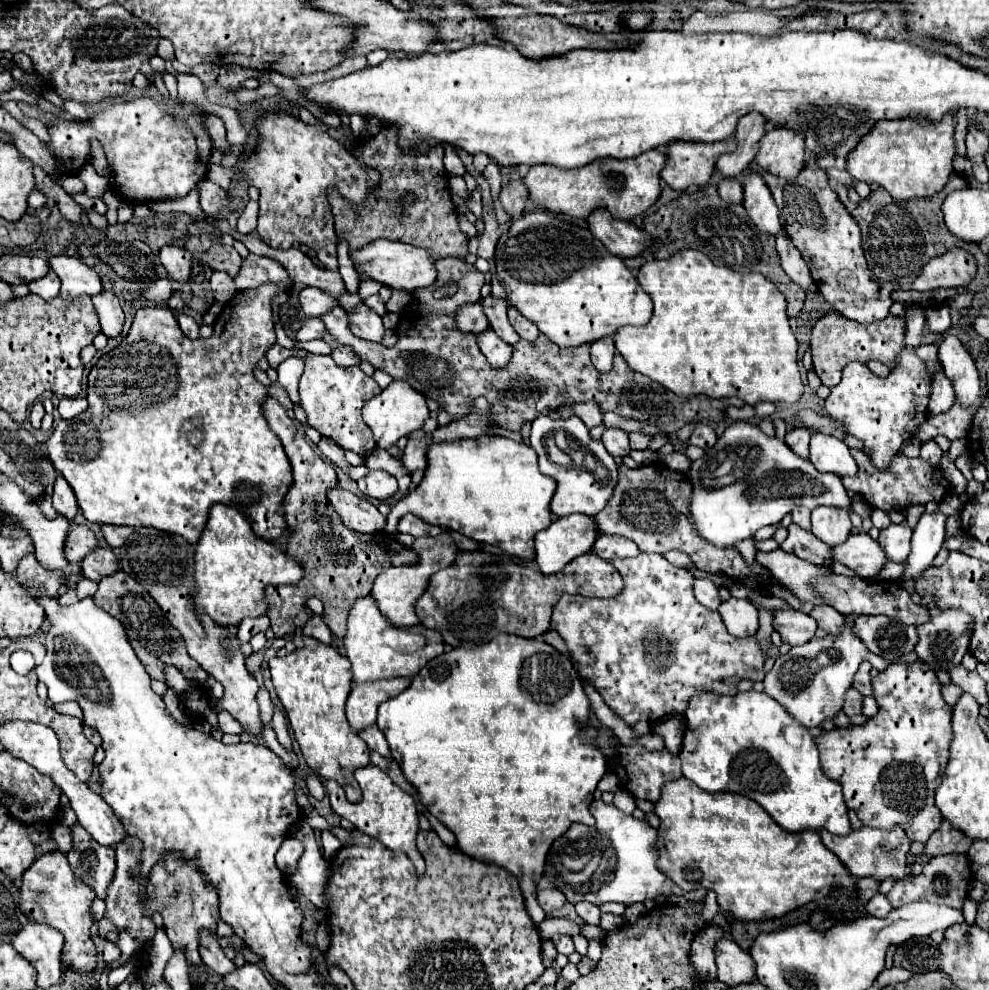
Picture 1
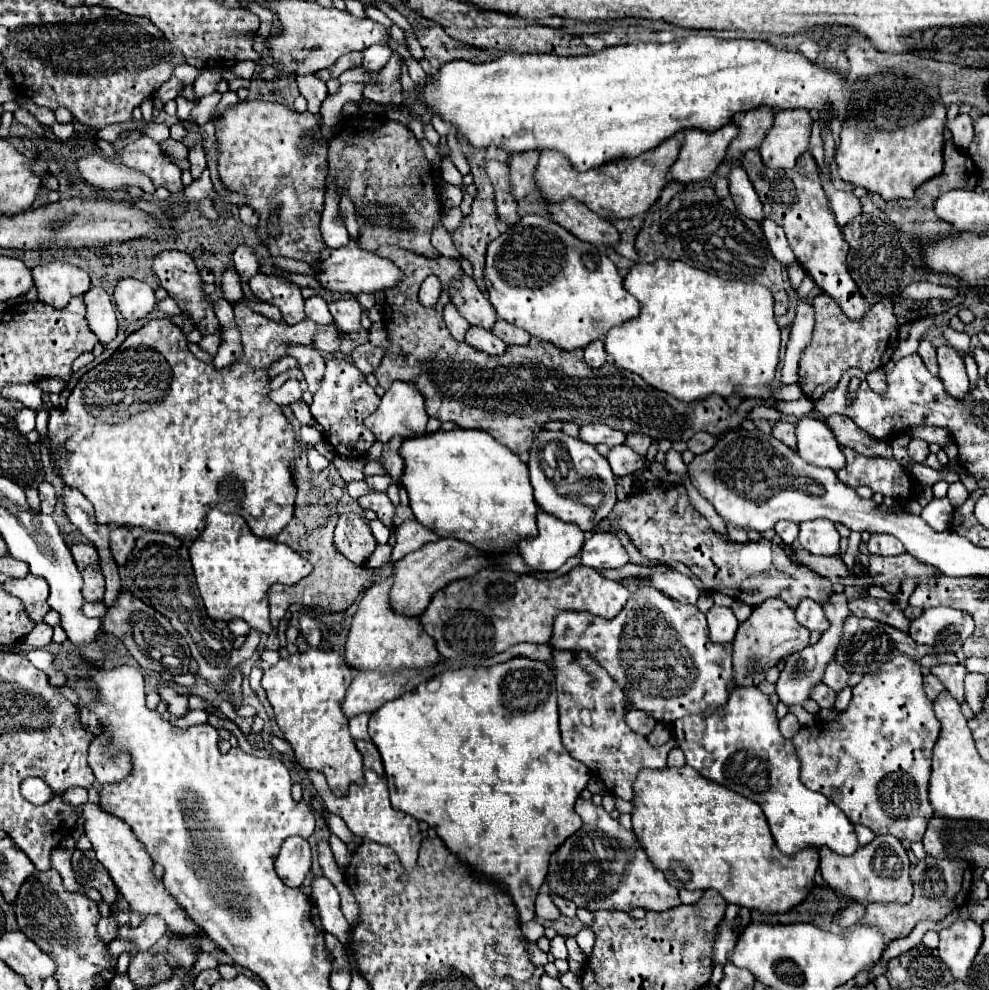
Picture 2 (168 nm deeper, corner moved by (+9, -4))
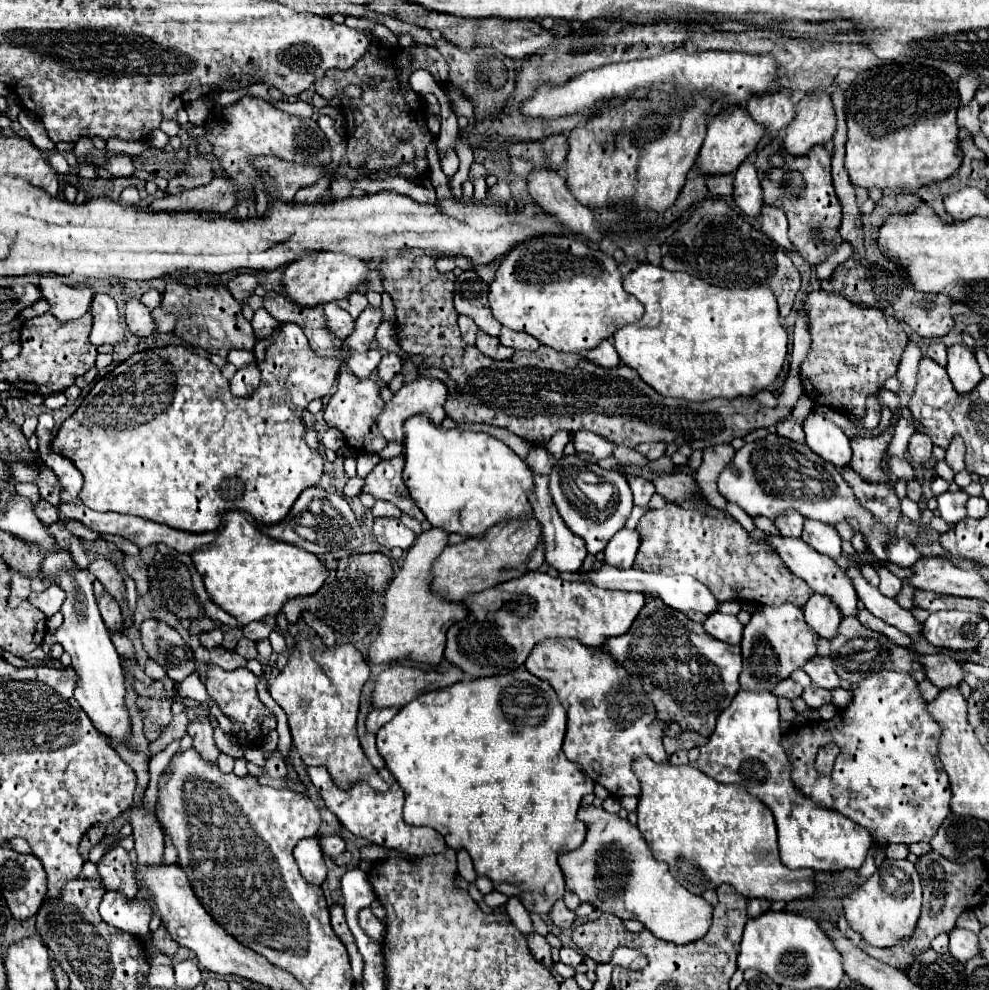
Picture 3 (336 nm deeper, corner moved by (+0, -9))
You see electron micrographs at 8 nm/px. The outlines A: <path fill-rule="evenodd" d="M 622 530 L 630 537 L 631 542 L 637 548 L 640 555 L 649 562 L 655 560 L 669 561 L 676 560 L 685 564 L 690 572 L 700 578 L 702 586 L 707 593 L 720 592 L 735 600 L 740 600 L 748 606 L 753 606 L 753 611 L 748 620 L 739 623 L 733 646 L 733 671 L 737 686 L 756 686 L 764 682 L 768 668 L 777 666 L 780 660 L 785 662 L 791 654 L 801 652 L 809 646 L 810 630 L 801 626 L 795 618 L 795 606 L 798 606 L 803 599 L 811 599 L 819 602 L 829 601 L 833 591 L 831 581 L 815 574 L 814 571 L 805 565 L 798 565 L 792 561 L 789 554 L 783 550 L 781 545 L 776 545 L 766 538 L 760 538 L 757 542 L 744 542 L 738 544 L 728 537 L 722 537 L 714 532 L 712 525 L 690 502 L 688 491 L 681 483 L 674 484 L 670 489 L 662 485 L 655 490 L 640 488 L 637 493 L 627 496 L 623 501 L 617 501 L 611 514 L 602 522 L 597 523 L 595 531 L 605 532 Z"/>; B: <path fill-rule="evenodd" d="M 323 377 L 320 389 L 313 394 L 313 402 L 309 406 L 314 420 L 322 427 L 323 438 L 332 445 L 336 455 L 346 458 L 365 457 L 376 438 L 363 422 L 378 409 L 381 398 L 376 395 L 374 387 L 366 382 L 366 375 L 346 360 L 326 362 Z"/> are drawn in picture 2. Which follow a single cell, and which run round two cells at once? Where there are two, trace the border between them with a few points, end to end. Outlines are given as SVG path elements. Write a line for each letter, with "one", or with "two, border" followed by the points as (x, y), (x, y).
A: two, border (753, 607), (767, 598), (781, 598), (794, 609)
B: one

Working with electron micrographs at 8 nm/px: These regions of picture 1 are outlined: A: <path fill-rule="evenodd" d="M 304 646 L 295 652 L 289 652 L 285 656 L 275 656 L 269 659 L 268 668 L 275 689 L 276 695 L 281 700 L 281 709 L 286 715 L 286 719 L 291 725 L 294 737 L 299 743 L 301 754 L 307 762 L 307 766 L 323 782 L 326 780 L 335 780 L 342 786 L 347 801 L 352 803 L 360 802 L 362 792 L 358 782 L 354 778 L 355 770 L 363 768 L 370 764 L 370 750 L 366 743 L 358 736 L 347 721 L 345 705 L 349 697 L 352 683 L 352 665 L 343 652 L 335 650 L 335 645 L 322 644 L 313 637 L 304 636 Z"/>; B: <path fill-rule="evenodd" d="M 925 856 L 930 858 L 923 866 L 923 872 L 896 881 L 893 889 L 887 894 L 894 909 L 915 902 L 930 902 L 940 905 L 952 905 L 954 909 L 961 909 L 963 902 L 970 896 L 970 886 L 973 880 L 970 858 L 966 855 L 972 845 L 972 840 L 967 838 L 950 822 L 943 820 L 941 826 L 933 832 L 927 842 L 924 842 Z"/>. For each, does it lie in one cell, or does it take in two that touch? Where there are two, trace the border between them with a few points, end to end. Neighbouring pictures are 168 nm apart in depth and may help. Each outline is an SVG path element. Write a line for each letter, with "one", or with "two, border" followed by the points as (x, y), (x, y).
A: one
B: two, border (965, 855), (963, 853), (945, 853), (930, 858)

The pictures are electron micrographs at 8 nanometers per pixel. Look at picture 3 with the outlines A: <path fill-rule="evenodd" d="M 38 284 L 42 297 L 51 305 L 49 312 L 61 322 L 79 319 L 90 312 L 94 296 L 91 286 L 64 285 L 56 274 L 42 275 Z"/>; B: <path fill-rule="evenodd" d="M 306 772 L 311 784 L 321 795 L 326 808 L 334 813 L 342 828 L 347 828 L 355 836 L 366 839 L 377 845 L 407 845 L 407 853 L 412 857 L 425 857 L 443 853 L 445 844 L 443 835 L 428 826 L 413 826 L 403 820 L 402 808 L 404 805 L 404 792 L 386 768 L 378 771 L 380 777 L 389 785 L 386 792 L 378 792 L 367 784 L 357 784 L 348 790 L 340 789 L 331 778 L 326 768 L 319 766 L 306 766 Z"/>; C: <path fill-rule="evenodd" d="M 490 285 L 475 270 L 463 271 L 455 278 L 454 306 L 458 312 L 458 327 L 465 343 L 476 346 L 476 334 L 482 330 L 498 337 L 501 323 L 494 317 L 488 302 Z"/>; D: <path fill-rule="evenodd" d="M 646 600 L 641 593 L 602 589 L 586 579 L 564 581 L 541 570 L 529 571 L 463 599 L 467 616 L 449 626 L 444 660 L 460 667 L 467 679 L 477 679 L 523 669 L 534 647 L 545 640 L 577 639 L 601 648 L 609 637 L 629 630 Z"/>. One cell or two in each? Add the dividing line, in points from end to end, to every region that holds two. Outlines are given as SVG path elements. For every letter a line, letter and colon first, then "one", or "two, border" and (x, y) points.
A: one
B: one
C: two, border (458, 314), (468, 316), (480, 329)
D: one

